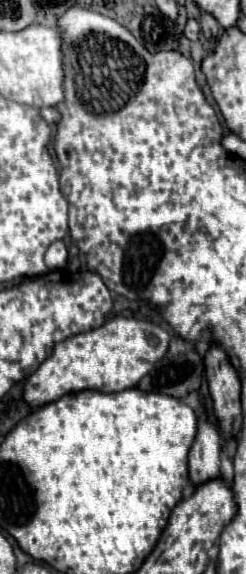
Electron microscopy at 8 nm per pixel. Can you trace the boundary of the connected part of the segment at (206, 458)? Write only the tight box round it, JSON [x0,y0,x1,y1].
[189,417,221,485]

